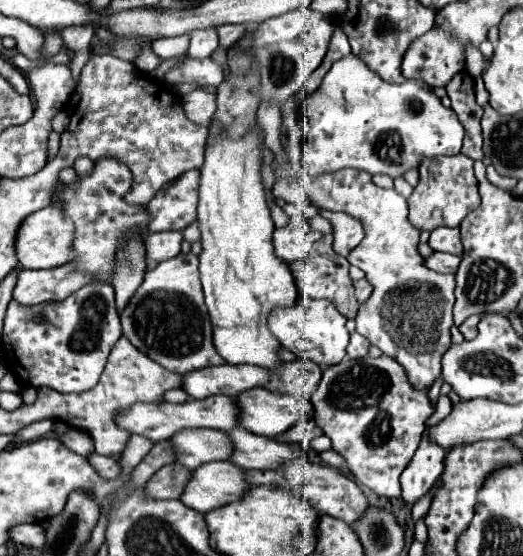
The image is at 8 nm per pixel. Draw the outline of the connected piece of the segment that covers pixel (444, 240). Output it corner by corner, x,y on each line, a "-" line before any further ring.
438,227
430,233
428,245
434,251
442,251
442,253
452,253
452,255
460,255
462,253
462,241
458,237
458,229
452,227

